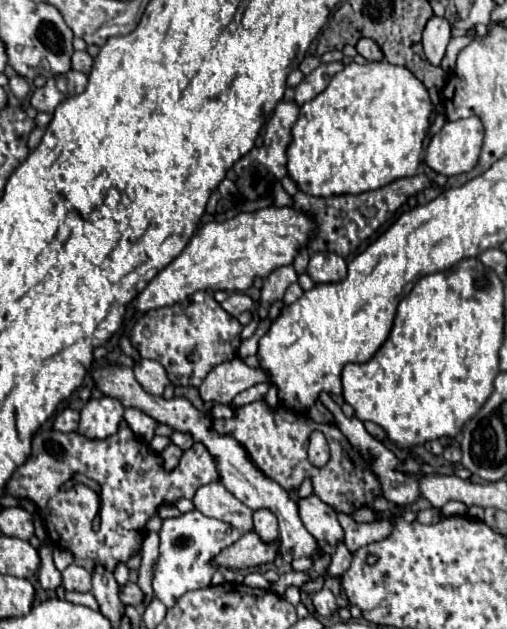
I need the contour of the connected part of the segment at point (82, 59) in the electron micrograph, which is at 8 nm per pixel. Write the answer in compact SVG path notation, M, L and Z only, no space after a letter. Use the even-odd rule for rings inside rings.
M75 51L75 55L73 55L73 69L89 75L91 67L93 67L93 57L87 51Z

